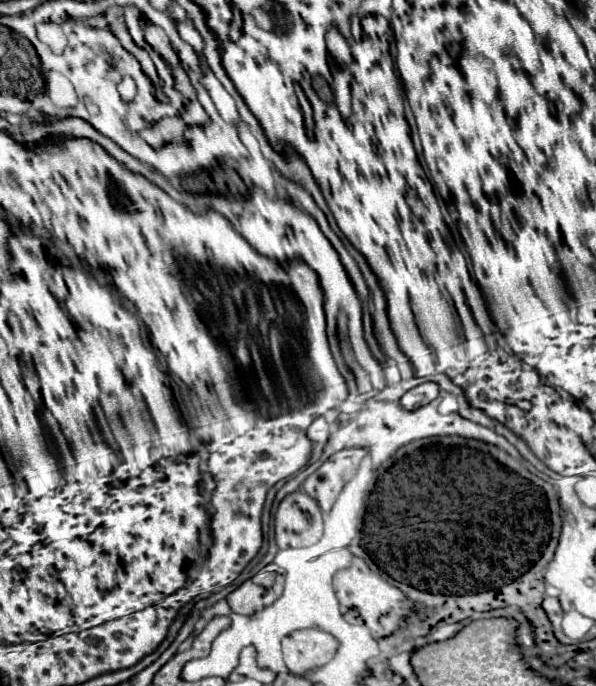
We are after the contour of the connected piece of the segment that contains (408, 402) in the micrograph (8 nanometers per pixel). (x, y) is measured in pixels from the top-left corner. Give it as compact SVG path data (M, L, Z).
M424 382L424 384L408 390L408 392L402 396L400 404L402 404L406 410L414 410L414 408L418 408L418 406L424 406L424 404L432 402L438 394L440 394L440 386L438 386L436 382Z

